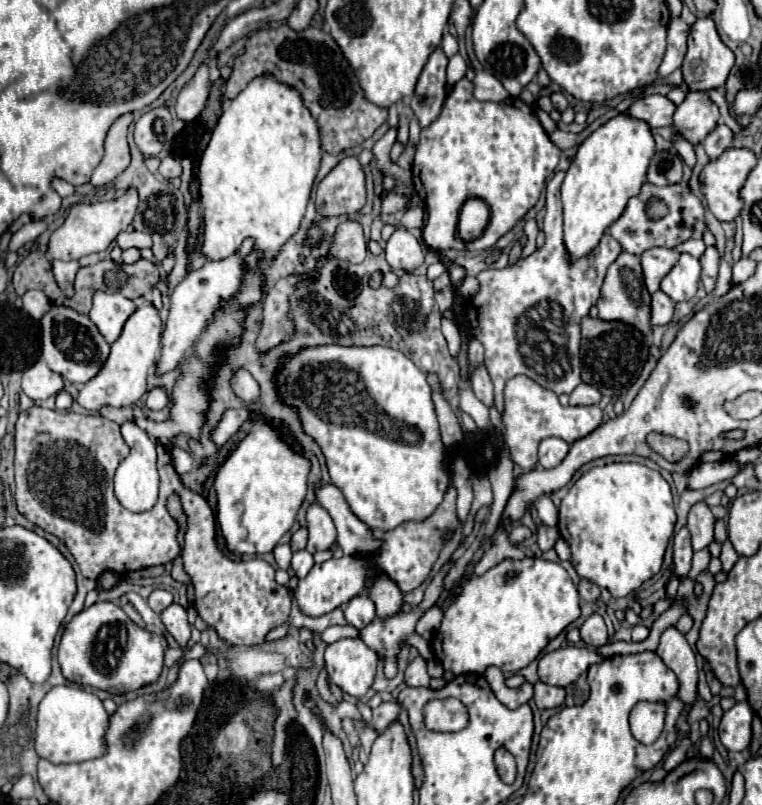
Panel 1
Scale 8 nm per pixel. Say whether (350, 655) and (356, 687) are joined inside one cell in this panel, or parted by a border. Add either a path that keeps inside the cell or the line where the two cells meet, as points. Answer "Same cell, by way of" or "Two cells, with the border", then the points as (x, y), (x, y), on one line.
Same cell, by way of (348, 672)

